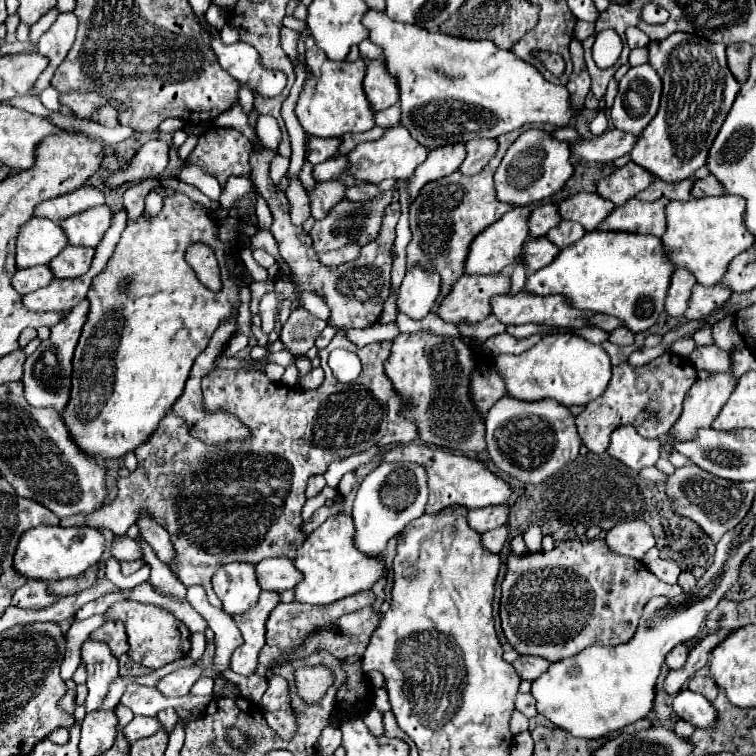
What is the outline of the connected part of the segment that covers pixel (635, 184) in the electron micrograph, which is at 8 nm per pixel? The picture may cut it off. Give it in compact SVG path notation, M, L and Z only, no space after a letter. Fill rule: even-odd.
M628 162L624 168L618 168L610 176L598 180L596 192L602 198L620 206L626 200L634 198L638 192L642 192L652 182L654 182L654 176L650 176L650 172L646 172L642 166L634 162Z

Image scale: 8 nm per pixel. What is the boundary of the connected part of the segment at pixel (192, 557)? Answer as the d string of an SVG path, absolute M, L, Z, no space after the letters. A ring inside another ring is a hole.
M338 332L338 334L332 338L332 342L330 342L326 348L322 348L322 350L318 352L320 358L322 358L322 368L324 368L326 378L324 378L324 382L322 382L320 388L308 390L308 392L302 392L302 390L298 390L298 388L286 388L284 384L270 382L268 376L266 376L264 372L260 372L260 370L256 370L256 372L244 372L244 370L212 370L212 372L206 374L204 380L202 380L202 398L204 398L204 406L206 406L208 410L226 410L228 414L234 414L234 416L250 430L250 438L246 438L246 440L234 440L234 442L230 442L230 444L220 444L220 446L218 446L218 444L216 444L216 446L204 444L202 440L198 440L198 438L194 438L194 436L190 434L188 424L186 424L182 418L178 418L178 416L174 416L174 414L166 414L166 416L162 418L162 424L158 424L158 428L154 430L154 436L150 436L150 440L146 440L146 444L142 444L142 448L136 448L138 468L136 468L128 478L118 478L118 498L98 508L98 512L90 512L90 516L70 516L70 518L66 518L66 520L60 520L60 526L64 526L64 528L66 528L66 526L94 526L94 528L102 528L102 526L104 526L104 528L122 532L122 530L128 530L128 528L136 522L136 514L138 514L140 508L150 508L152 514L154 514L154 518L158 520L158 524L160 524L162 528L166 528L166 530L170 532L170 536L172 536L170 540L172 540L172 544L174 544L176 560L174 560L174 564L168 566L168 568L174 572L174 576L176 576L184 586L192 586L192 584L204 586L204 590L206 590L206 594L208 594L208 602L210 602L212 606L216 606L216 608L222 608L222 602L218 600L218 596L214 594L212 584L210 584L212 574L214 574L220 566L224 566L224 564L228 564L228 562L250 562L250 564L258 564L258 562L264 560L264 558L274 558L274 556L294 558L294 556L296 556L298 548L300 548L302 542L306 540L306 536L304 536L302 530L300 530L300 526L302 526L302 516L300 516L300 512L302 512L302 506L304 506L304 500L306 500L306 496L304 496L306 480L308 480L310 476L322 474L322 472L328 468L330 462L342 460L340 456L352 456L354 452L364 452L364 450L368 450L370 446L388 446L388 444L394 444L394 442L412 442L412 440L418 438L416 426L414 426L412 422L404 420L402 416L398 416L396 410L398 410L398 406L400 406L400 398L398 398L398 394L396 394L392 382L386 380L386 374L384 374L384 362L386 362L388 356L390 356L390 348L392 348L392 342L390 342L390 340L374 342L374 344L368 344L368 346L364 346L364 348L358 348L356 344L352 344L352 342L344 336L344 332ZM334 348L346 348L346 350L352 350L352 352L356 352L356 354L360 356L364 368L362 368L360 378L358 378L354 384L342 384L342 382L338 382L338 380L332 376L332 370L328 368L328 354L330 354Z

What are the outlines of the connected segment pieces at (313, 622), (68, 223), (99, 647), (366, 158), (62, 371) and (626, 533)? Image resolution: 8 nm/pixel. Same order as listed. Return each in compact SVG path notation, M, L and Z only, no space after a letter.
M358 592L354 596L348 596L348 598L342 598L334 604L328 604L328 606L310 606L310 604L298 604L298 602L290 602L290 604L278 604L268 620L266 620L266 646L262 648L260 652L260 658L258 658L258 670L256 674L258 676L266 676L266 670L268 666L274 662L274 660L280 660L284 654L290 652L290 648L296 648L304 642L306 634L314 632L316 628L322 628L322 626L330 626L336 618L340 618L342 614L346 612L354 612L354 610L360 610L368 604L374 602L374 592Z
M96 206L86 212L80 212L78 216L70 216L58 226L64 230L68 236L70 246L86 246L86 248L96 248L98 242L102 240L104 232L108 230L112 220L112 212L108 206Z
M86 640L82 644L82 660L88 670L86 712L96 712L108 694L110 684L118 678L118 660L104 642Z
M392 126L384 132L382 138L372 140L372 142L362 142L358 144L352 152L348 152L348 174L358 180L358 182L370 182L370 184L378 184L386 178L394 178L394 180L408 180L414 172L414 168L418 164L422 164L428 156L428 148L424 148L422 144L418 144L410 132L406 132L406 128L402 126Z
M88 300L74 306L72 312L62 320L62 324L56 324L52 328L52 336L46 342L42 342L30 358L26 358L22 382L30 406L54 408L58 414L62 414L62 408L66 408L66 400L70 394L70 380L72 380L72 356L80 330L86 322L86 314L88 314Z
M644 520L618 522L606 532L606 542L610 544L612 552L636 560L642 560L644 554L656 544L654 534Z

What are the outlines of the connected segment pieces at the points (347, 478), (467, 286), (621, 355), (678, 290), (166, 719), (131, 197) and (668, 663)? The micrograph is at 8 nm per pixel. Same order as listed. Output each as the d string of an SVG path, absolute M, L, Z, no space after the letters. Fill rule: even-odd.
M348 472L348 474L342 476L342 480L338 484L338 492L346 498L356 488L356 484L358 484L358 474L356 472Z
M462 274L456 280L450 294L436 308L436 314L444 322L452 322L452 324L480 322L490 314L490 298L498 294L508 294L508 290L510 290L508 276Z
M604 340L600 346L608 352L608 356L610 356L610 360L612 360L612 364L614 364L614 366L618 366L618 364L626 362L626 360L628 360L628 356L636 350L636 344L632 344L632 346L616 346L616 344L608 342L608 340Z
M674 270L670 276L670 288L668 288L668 296L666 296L666 314L668 316L682 316L686 306L688 306L688 298L690 298L690 290L694 286L694 276L690 276L690 272L686 270Z
M168 708L168 710L162 710L162 712L158 712L158 714L156 714L156 718L158 718L158 722L162 724L162 730L164 730L166 734L170 734L170 732L174 730L176 722L180 720L180 718L178 718L178 714L176 714L174 710L170 710L170 708Z
M146 179L138 184L132 184L124 192L124 206L128 210L130 218L138 218L140 212L144 212L144 198L150 190L155 190L160 186L160 182L155 179Z
M678 644L674 650L670 650L670 652L666 654L664 666L670 668L670 670L678 670L678 668L684 666L686 658L688 658L688 648L686 648L684 644Z

